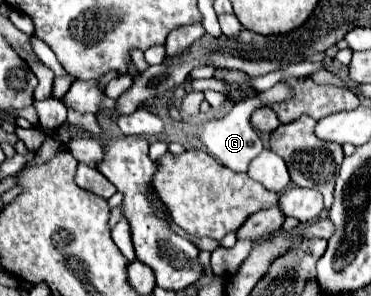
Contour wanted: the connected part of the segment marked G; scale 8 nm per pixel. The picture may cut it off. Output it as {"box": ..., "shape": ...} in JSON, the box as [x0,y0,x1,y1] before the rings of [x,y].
{"box":[199,83,293,171],"shape":[[[277,83],[275,87],[271,87],[269,91],[263,91],[263,93],[257,93],[255,97],[249,97],[249,99],[243,99],[239,101],[225,117],[221,119],[211,119],[211,121],[205,121],[201,127],[199,127],[199,135],[201,135],[201,141],[203,145],[207,147],[207,151],[219,161],[223,163],[225,167],[233,169],[233,171],[247,171],[249,163],[261,153],[263,149],[263,143],[259,139],[259,135],[253,131],[251,123],[249,123],[249,117],[255,109],[259,107],[267,107],[267,105],[273,105],[273,103],[283,103],[287,99],[293,97],[293,91],[287,83]]]}

